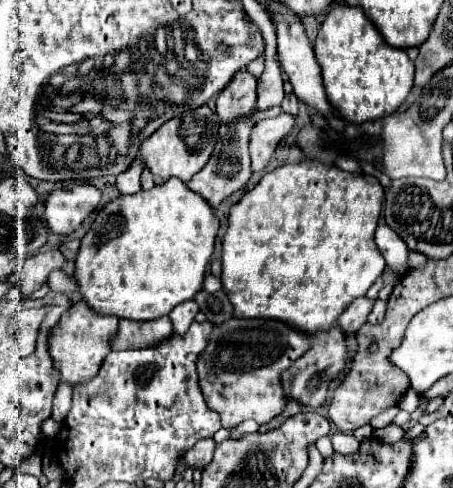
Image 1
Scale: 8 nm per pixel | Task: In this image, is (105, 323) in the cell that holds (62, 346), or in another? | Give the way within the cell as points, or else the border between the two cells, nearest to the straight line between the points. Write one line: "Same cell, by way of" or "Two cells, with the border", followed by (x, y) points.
Same cell, by way of (69, 344)

